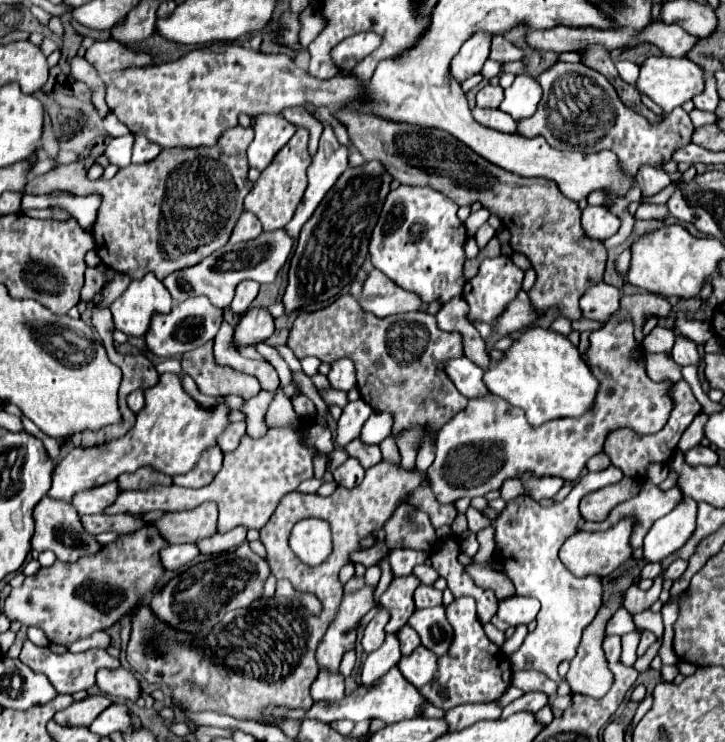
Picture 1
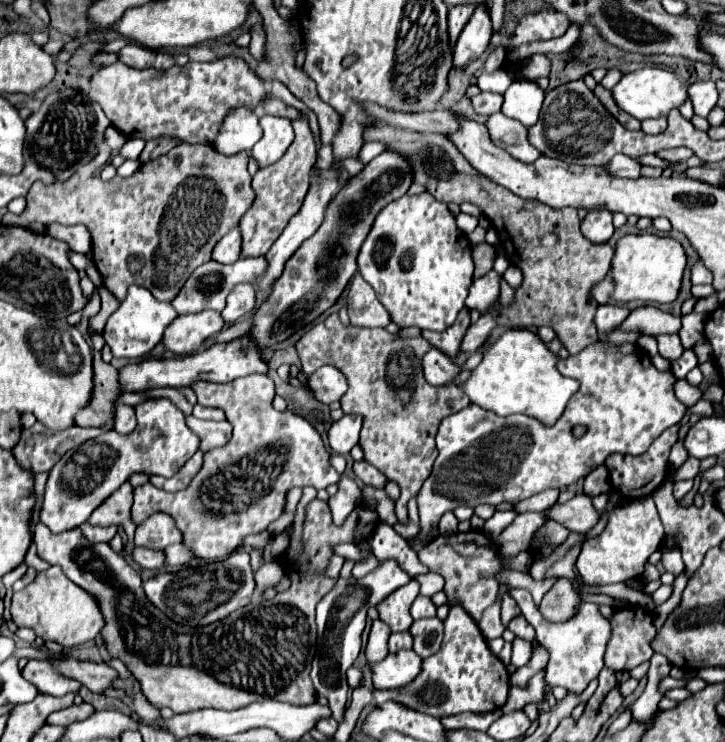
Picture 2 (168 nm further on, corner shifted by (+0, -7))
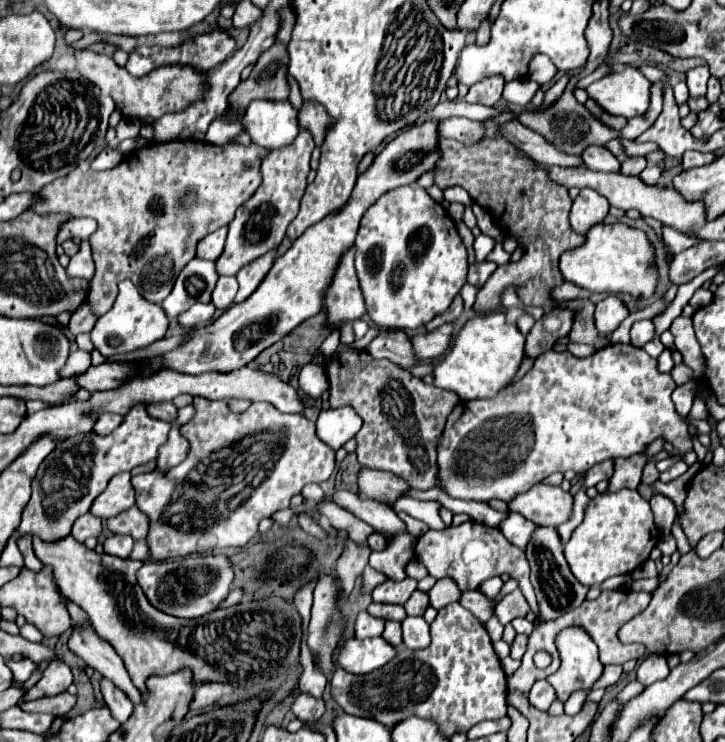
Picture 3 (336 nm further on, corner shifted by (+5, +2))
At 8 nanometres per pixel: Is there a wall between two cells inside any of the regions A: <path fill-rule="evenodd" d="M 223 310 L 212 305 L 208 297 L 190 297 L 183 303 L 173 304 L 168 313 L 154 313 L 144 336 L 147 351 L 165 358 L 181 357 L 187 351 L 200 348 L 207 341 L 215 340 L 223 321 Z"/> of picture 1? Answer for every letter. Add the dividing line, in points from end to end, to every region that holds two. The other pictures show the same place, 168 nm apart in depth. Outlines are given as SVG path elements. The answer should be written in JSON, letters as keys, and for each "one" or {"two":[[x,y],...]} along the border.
{"A":"one"}

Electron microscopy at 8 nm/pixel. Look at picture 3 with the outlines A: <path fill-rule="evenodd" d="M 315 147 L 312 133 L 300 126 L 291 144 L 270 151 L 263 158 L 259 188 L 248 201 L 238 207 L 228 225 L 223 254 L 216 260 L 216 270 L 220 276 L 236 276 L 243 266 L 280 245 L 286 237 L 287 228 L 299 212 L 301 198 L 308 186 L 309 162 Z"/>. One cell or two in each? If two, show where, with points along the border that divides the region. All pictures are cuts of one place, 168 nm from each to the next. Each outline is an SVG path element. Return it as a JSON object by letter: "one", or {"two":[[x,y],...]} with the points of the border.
{"A":"one"}

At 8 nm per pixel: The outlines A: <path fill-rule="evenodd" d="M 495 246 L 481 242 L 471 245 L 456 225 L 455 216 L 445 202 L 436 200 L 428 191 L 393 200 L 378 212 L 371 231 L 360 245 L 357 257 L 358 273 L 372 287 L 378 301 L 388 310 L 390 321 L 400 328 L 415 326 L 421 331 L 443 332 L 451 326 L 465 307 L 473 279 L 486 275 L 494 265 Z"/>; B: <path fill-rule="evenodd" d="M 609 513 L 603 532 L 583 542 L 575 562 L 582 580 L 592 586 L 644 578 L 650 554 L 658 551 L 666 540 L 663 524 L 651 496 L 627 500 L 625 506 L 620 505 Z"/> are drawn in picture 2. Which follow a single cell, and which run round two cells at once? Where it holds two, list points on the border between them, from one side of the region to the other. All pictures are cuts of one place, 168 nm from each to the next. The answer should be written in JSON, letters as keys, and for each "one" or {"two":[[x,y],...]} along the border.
{"A":{"two":[[471,245],[471,258],[474,264],[473,278]]},"B":"one"}

